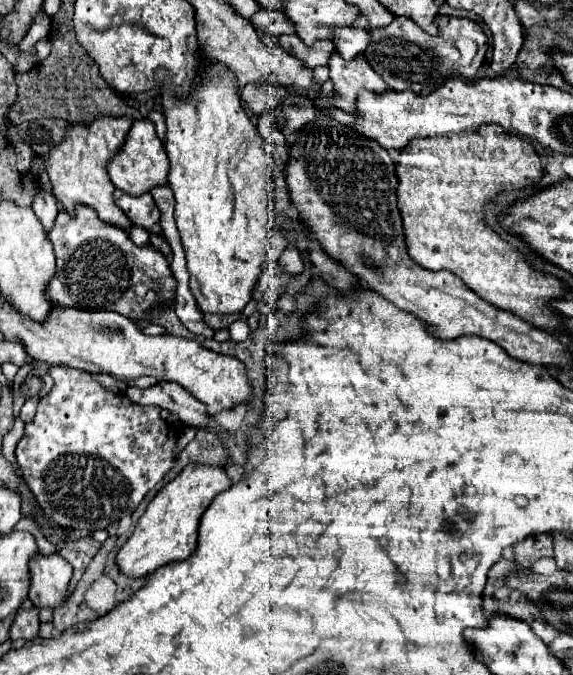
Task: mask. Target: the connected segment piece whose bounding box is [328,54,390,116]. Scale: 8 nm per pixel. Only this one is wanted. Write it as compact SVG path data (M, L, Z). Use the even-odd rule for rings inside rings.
M332 54L328 66L330 66L330 78L334 80L334 92L338 94L336 106L354 116L356 116L354 102L358 98L358 92L370 90L382 94L382 90L390 90L386 82L372 70L372 66L366 62L364 56L346 62L340 54Z

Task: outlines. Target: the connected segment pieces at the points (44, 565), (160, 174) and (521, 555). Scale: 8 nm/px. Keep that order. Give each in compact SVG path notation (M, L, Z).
M42 556L30 564L32 568L32 586L30 600L38 608L56 610L66 604L68 598L68 582L72 578L72 566L60 556Z
M136 120L132 124L128 138L122 146L122 152L118 152L116 158L108 164L108 174L114 186L132 196L140 196L140 194L150 192L156 186L168 184L168 170L170 170L170 164L168 164L166 150L150 120Z
M536 534L514 544L514 558L520 566L532 568L540 558L554 558L554 540L550 534Z

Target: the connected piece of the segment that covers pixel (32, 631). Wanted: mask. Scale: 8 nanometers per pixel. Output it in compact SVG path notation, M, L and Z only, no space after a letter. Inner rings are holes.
M38 608L34 610L20 610L16 614L16 620L12 624L10 630L10 638L12 640L34 640L38 636Z

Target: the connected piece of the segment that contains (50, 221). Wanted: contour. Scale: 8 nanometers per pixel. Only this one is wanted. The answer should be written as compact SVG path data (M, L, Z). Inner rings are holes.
M38 188L38 194L34 198L34 204L32 204L32 210L34 214L38 216L38 220L42 222L44 230L50 232L52 226L54 226L54 220L56 220L56 214L58 214L58 206L56 206L56 198L48 192L44 192L42 188Z

